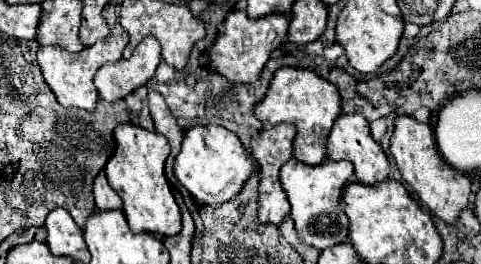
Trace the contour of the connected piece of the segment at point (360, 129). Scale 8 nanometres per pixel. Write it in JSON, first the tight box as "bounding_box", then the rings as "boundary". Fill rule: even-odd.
{"bounding_box":[328,113,388,185],"boundary":[[[342,113],[330,131],[328,137],[328,159],[340,161],[348,159],[354,163],[354,177],[362,185],[376,185],[388,177],[388,159],[382,151],[382,147],[372,139],[368,121],[362,113]]]}

